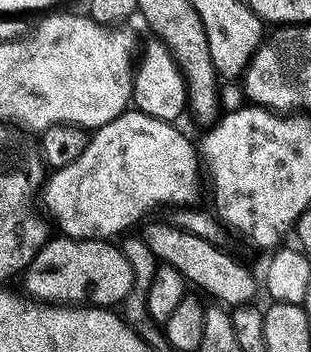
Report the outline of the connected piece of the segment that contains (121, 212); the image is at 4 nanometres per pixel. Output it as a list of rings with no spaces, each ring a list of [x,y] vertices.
[[[127,110],[127,111],[124,111],[124,112],[122,112],[122,113],[120,113],[120,114],[119,114],[119,115],[118,115],[118,117],[117,117],[117,118],[116,118],[116,119],[115,119],[115,120],[113,120],[113,121],[112,121],[112,122],[108,122],[108,123],[107,123],[107,124],[106,124],[106,125],[104,125],[104,127],[103,127],[103,128],[95,128],[95,129],[93,129],[93,132],[92,132],[92,135],[91,135],[91,136],[90,136],[90,137],[89,137],[89,139],[87,139],[87,142],[86,142],[86,149],[85,149],[85,150],[83,150],[83,151],[82,151],[82,153],[81,153],[81,154],[80,154],[80,158],[76,158],[76,162],[72,162],[72,163],[71,163],[71,164],[69,164],[69,165],[68,165],[68,166],[64,166],[64,167],[63,167],[63,168],[59,168],[59,169],[57,169],[57,170],[54,170],[54,171],[51,171],[51,172],[50,172],[50,173],[49,173],[49,176],[48,176],[48,179],[47,179],[47,180],[46,180],[46,181],[45,181],[45,183],[43,183],[43,185],[42,185],[42,187],[41,187],[41,189],[40,189],[40,201],[41,201],[41,200],[42,200],[42,204],[43,204],[43,205],[42,205],[42,204],[41,204],[41,207],[42,207],[42,208],[43,208],[43,209],[44,209],[44,212],[45,212],[45,208],[44,208],[44,207],[46,207],[46,212],[47,212],[47,213],[46,213],[46,212],[45,212],[45,215],[46,215],[46,216],[47,216],[47,217],[49,217],[49,219],[50,219],[50,220],[51,220],[51,221],[53,221],[53,220],[52,220],[52,219],[54,219],[54,220],[55,220],[55,222],[56,222],[56,223],[58,223],[58,229],[57,229],[57,231],[58,231],[58,232],[59,232],[59,233],[61,233],[61,235],[63,235],[63,236],[71,236],[71,237],[72,237],[72,238],[76,238],[76,239],[77,239],[77,240],[105,240],[105,239],[107,239],[107,238],[114,238],[114,235],[116,235],[116,234],[117,234],[117,232],[122,232],[122,231],[123,231],[123,232],[122,232],[122,233],[125,233],[125,232],[126,232],[126,231],[127,231],[127,230],[130,230],[130,229],[126,229],[126,230],[125,230],[125,228],[130,228],[130,227],[132,227],[132,226],[133,226],[133,224],[134,224],[134,223],[136,223],[136,222],[137,222],[137,220],[138,220],[138,219],[140,219],[140,218],[141,218],[141,216],[142,216],[142,215],[144,215],[144,214],[145,214],[145,212],[150,212],[150,211],[152,211],[152,210],[153,210],[153,208],[158,208],[158,207],[160,207],[160,206],[161,206],[161,204],[170,204],[170,205],[169,205],[169,206],[194,206],[194,205],[197,205],[197,204],[194,204],[194,203],[196,203],[196,202],[197,202],[197,200],[198,200],[198,172],[199,172],[199,176],[200,176],[200,157],[199,157],[199,155],[198,155],[198,153],[197,153],[197,151],[196,151],[196,148],[195,148],[195,145],[194,145],[194,144],[193,144],[193,143],[192,143],[192,144],[191,144],[191,145],[190,145],[190,140],[189,140],[189,138],[188,138],[188,137],[186,137],[186,136],[185,136],[185,134],[184,134],[184,133],[182,133],[182,132],[181,132],[181,130],[180,130],[180,129],[178,129],[178,126],[175,126],[175,125],[174,125],[174,124],[173,124],[173,123],[171,123],[171,121],[169,121],[169,120],[161,120],[161,119],[160,119],[160,118],[152,118],[152,117],[151,117],[151,116],[149,116],[149,115],[148,115],[148,114],[144,114],[144,113],[143,113],[143,112],[139,112],[139,111],[137,111],[137,110]]]

